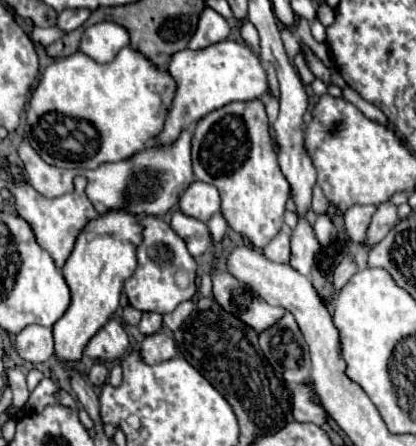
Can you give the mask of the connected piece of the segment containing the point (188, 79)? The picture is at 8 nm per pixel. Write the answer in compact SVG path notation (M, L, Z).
M222 40L204 50L180 50L172 56L168 70L176 80L178 90L174 106L168 112L166 126L158 136L160 144L174 142L180 130L192 128L204 114L218 110L220 106L236 100L256 100L268 94L268 78L262 60L246 44L240 44L236 40Z

